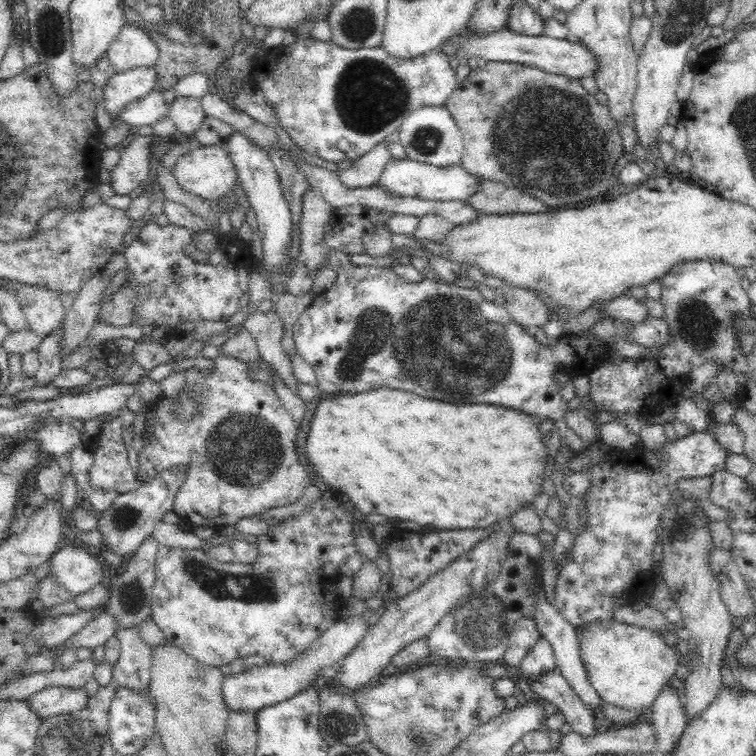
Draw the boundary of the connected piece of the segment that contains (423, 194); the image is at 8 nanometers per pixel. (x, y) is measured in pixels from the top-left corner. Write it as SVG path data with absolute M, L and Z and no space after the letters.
M392 159L382 171L377 180L387 190L395 192L402 197L414 197L422 200L451 201L459 200L467 202L481 187L481 179L468 172L461 163L449 167L437 167L433 164L421 163L405 159Z

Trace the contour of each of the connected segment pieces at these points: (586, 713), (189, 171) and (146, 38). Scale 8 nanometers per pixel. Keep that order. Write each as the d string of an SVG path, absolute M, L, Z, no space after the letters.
M557 666L540 676L526 678L526 681L534 694L559 708L565 716L565 722L570 724L574 732L582 736L592 736L597 732L593 712L572 690Z
M195 145L191 151L177 159L172 171L178 184L189 193L195 194L210 201L220 199L228 193L237 181L236 169L231 156L225 146L222 145Z
M125 24L106 53L117 73L136 67L154 67L159 57L159 48L144 29Z

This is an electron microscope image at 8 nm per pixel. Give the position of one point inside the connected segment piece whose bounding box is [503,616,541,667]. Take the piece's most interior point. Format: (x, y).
(525, 634)

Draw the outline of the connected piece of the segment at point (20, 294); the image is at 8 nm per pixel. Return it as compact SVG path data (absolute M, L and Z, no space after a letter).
M21 284L13 293L20 303L29 328L38 336L44 338L63 324L67 312L58 293L44 286L30 284Z

